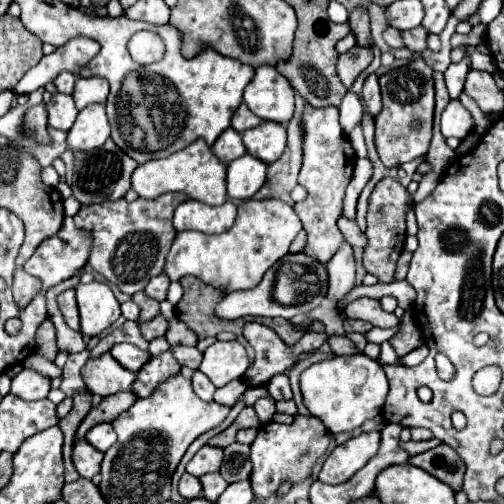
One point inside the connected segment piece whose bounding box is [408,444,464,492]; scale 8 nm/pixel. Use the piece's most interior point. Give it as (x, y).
(443, 462)

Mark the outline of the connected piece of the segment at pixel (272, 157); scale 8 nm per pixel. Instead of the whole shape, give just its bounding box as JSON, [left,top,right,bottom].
[242,122,286,164]

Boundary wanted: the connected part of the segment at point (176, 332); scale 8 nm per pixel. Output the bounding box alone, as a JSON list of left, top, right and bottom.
[166,318,196,346]

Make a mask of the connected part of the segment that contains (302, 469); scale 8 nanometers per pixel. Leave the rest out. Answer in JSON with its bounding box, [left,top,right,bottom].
[250,414,332,502]

